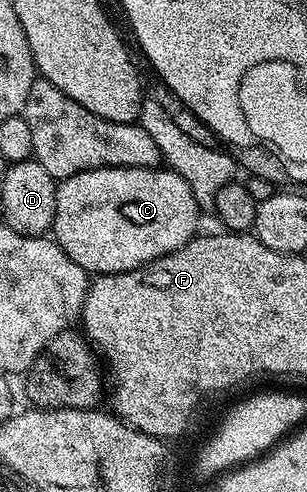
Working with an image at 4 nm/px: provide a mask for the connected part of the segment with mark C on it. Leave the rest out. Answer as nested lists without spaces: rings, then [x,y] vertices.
[[[158,166],[155,168],[92,168],[83,174],[75,174],[71,178],[60,181],[55,194],[55,218],[51,229],[52,239],[57,241],[57,245],[65,251],[67,258],[90,274],[108,274],[111,272],[130,272],[136,268],[142,268],[145,264],[150,264],[153,260],[158,260],[161,256],[171,254],[188,244],[194,236],[198,235],[197,215],[199,209],[195,202],[195,194],[191,194],[191,186],[179,178],[179,174],[172,172],[170,168]]]

